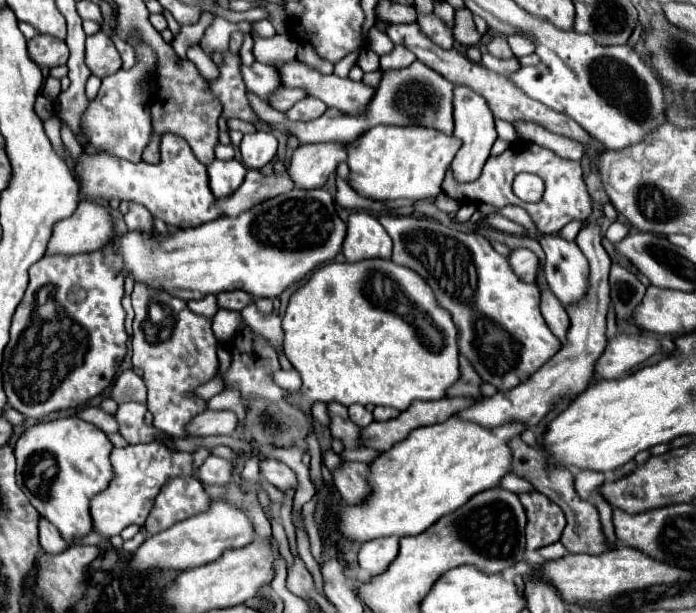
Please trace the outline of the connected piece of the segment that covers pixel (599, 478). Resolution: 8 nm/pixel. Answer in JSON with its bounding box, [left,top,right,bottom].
[575,470,606,500]

